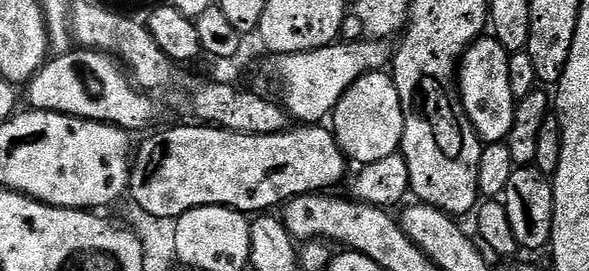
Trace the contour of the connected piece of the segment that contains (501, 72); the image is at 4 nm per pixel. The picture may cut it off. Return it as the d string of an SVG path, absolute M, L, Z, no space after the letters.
M485 34L464 51L458 65L458 95L477 136L484 144L507 141L510 126L514 126L516 99L510 94L509 55L495 36Z

